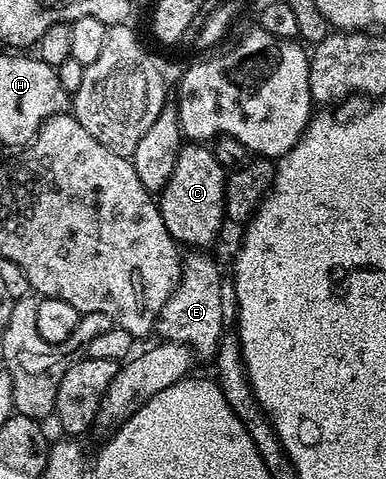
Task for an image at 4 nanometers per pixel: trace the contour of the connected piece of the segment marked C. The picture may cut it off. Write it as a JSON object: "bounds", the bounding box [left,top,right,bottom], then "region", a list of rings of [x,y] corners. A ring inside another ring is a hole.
{"bounds":[157,143,227,251],"region":[[[187,143],[180,148],[177,167],[173,167],[169,183],[165,183],[162,193],[157,197],[161,219],[165,219],[165,227],[169,227],[169,235],[173,235],[176,243],[199,251],[211,247],[207,245],[218,239],[219,232],[225,226],[223,200],[226,186],[227,173],[206,144]]]}

